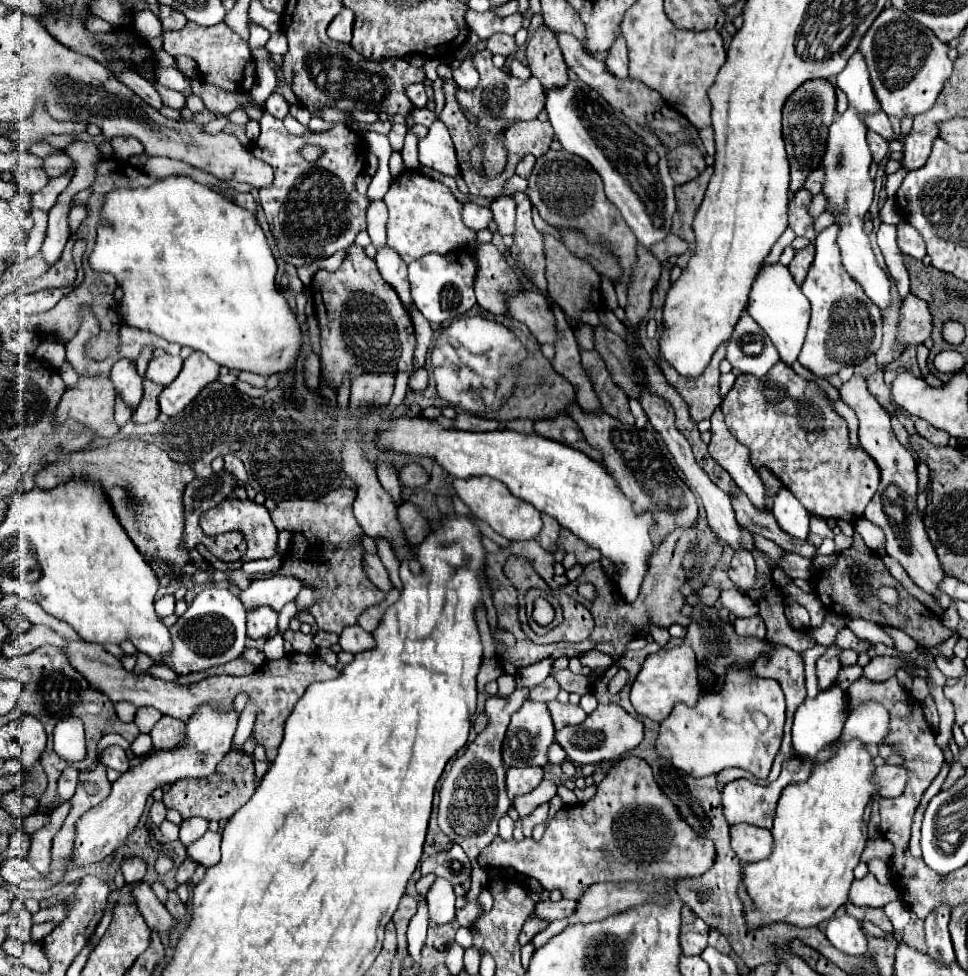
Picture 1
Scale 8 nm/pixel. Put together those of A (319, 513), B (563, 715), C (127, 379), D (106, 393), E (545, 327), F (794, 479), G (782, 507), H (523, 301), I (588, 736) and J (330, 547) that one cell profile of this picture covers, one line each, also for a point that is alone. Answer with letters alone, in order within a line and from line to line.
A J
B
C
D
E H
F
G
I

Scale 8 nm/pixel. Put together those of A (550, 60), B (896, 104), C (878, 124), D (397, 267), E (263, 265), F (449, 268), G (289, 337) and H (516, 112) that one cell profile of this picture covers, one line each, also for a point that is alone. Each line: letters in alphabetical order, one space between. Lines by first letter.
A
B
C
D
E G
F
H

